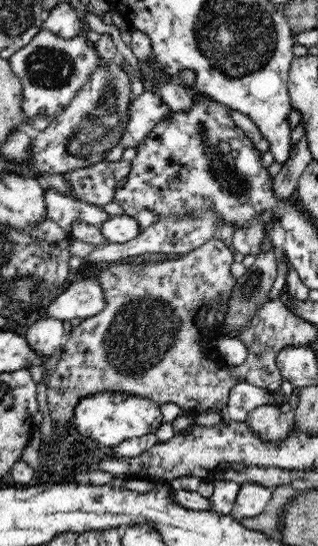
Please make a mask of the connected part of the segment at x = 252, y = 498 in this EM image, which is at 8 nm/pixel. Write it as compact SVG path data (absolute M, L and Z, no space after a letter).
M241 484L230 514L242 521L247 521L251 517L256 518L267 507L272 493L273 489L269 487Z

